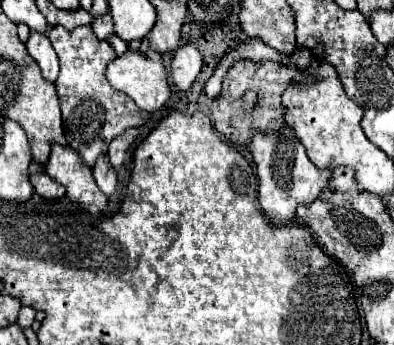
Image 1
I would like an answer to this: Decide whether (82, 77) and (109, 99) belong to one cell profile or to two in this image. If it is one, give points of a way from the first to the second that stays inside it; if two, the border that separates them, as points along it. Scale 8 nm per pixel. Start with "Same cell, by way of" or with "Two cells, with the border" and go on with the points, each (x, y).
Same cell, by way of (96, 87)

